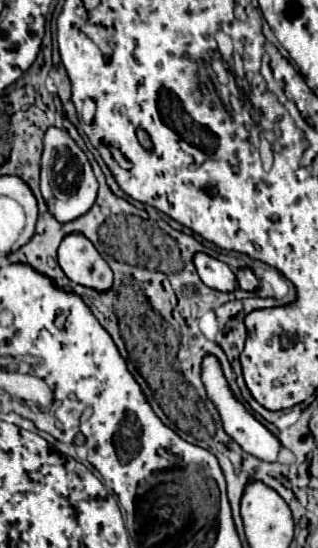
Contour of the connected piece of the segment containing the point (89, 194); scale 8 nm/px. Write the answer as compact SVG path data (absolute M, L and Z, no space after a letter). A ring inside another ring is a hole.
M48 128L46 136L44 136L44 154L42 154L42 176L40 176L40 192L46 200L48 212L60 222L72 222L80 216L84 216L94 200L96 200L96 192L98 192L98 182L94 178L94 172L84 156L84 152L76 146L76 142L68 136L66 130L62 128Z

